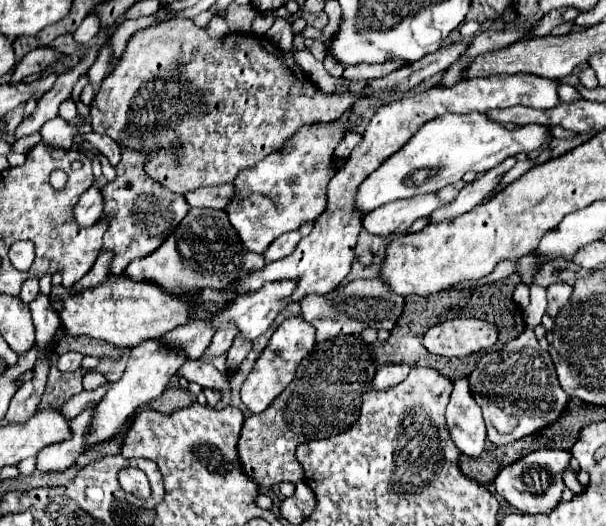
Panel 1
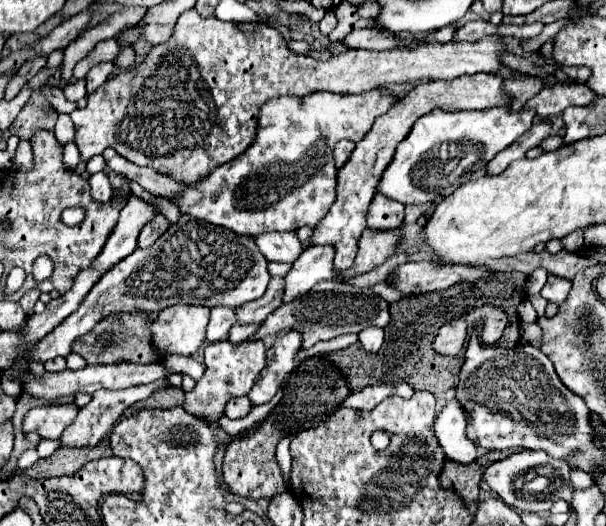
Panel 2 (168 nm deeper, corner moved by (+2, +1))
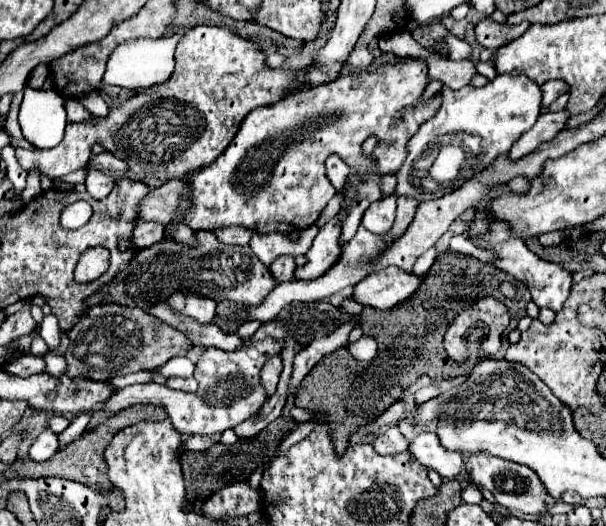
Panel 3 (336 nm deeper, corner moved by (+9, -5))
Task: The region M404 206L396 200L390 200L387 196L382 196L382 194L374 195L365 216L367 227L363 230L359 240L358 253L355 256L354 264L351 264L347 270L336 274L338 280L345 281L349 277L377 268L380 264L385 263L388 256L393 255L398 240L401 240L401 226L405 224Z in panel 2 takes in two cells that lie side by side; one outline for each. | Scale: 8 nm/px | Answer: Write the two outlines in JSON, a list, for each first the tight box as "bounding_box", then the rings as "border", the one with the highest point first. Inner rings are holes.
[{"bounding_box":[366,194,404,231],"border":[[[375,194],[366,214],[367,228],[385,231],[401,229],[404,225],[404,206],[382,194]]]},{"bounding_box":[336,228,401,281],"border":[[[365,228],[358,244],[358,253],[350,268],[336,274],[336,278],[345,281],[349,277],[370,271],[385,263],[388,256],[393,255],[401,240],[401,229],[374,230]]]}]

